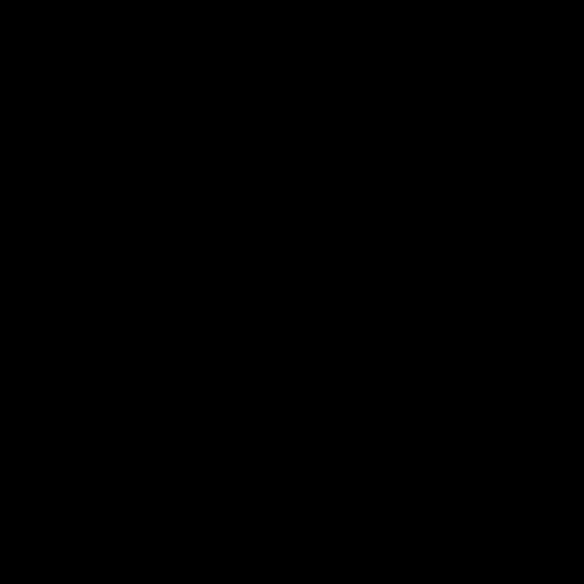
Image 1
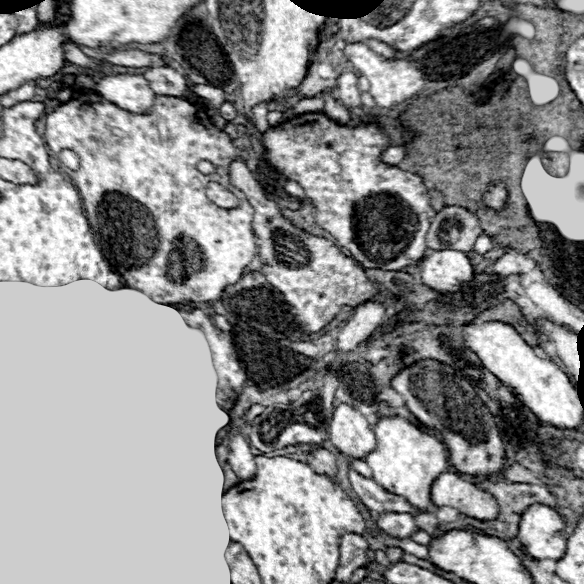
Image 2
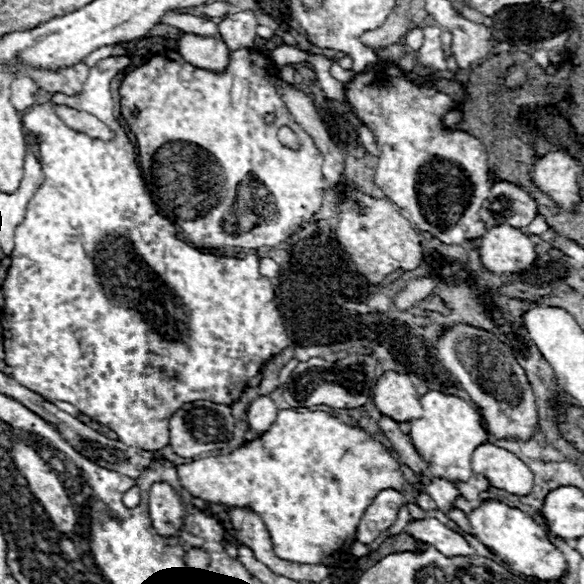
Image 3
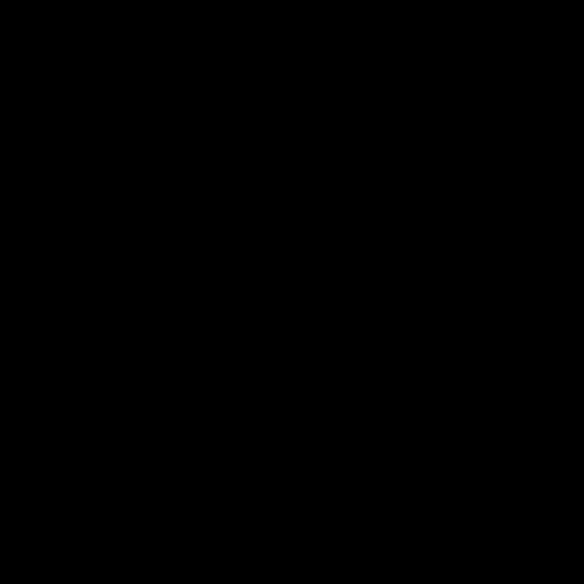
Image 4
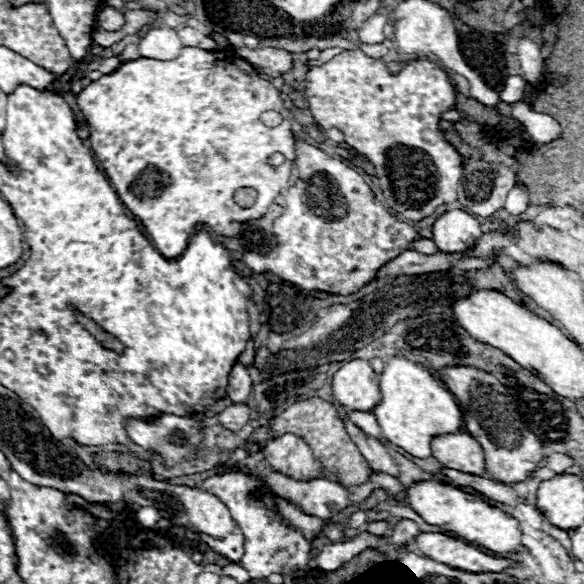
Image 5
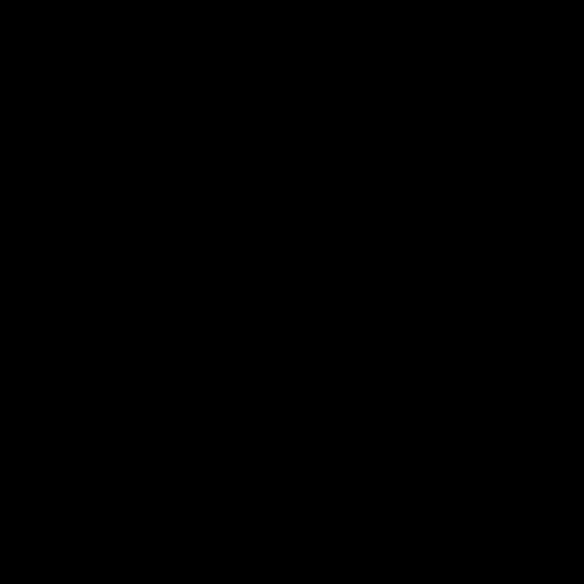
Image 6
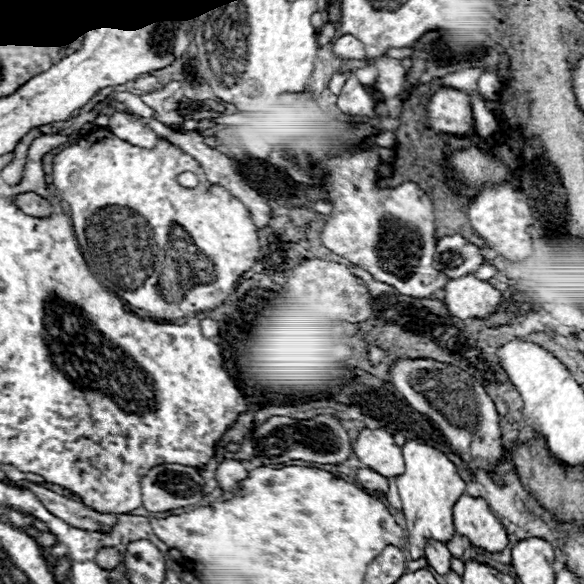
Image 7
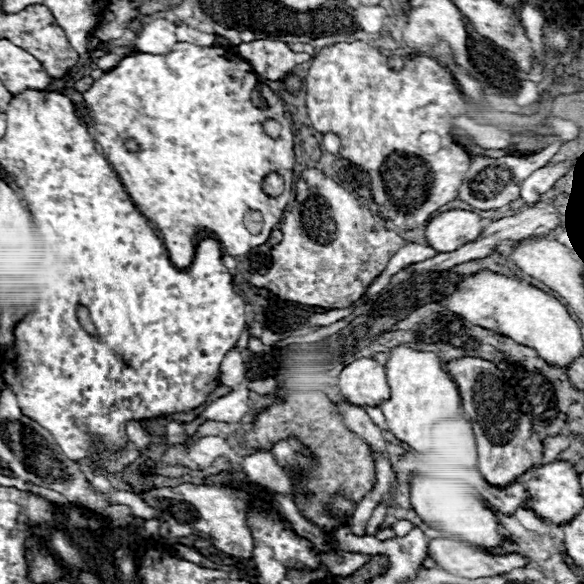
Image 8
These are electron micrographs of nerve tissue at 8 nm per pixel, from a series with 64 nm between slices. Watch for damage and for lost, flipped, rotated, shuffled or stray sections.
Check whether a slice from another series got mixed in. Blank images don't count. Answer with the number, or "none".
none

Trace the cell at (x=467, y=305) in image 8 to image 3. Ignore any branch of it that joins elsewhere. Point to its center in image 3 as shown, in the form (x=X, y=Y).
(x=583, y=369)

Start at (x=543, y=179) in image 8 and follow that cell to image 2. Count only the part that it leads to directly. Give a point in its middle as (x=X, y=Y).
(x=485, y=243)

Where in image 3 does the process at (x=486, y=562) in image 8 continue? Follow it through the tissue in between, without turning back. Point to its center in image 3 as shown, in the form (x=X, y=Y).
(x=450, y=543)

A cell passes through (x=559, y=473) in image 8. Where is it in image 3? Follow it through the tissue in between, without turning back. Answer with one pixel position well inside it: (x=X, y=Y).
(x=567, y=509)

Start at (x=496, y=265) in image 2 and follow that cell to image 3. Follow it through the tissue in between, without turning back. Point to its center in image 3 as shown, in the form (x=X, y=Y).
(x=574, y=251)

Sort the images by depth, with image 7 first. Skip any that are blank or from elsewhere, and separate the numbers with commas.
7, 3, 2, 5, 8

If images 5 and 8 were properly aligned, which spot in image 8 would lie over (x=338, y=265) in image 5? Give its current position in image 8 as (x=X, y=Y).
(x=332, y=284)

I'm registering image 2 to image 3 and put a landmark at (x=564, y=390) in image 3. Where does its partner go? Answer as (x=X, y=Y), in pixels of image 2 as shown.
(x=520, y=409)

